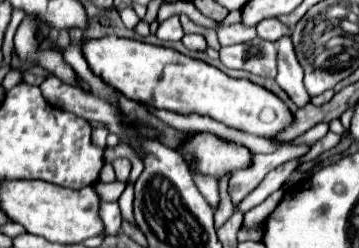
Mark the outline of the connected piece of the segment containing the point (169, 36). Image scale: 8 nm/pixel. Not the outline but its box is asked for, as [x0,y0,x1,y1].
[156,16,184,42]

